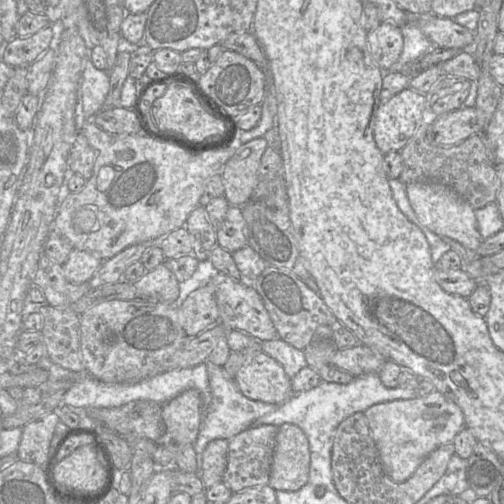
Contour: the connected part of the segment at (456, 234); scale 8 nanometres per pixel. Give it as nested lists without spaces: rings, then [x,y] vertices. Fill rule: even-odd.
[[[420,181],[406,184],[409,203],[419,221],[440,237],[456,240],[470,251],[476,251],[483,238],[481,237],[475,209],[452,188],[436,181]]]

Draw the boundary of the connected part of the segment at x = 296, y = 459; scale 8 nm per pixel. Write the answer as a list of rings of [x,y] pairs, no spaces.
[[[294,424],[278,427],[268,484],[276,491],[297,491],[309,477],[310,450],[304,432]]]

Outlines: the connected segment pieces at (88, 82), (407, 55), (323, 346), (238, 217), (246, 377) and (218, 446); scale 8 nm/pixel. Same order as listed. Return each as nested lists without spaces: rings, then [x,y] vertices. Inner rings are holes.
[[[87,58],[79,87],[77,131],[81,131],[84,123],[92,121],[102,109],[109,87],[109,72],[97,69],[91,58]]]
[[[406,24],[401,29],[403,35],[403,50],[396,63],[385,72],[391,73],[406,73],[414,75],[423,71],[419,67],[419,60],[430,50],[437,47],[430,41],[414,24]]]
[[[332,335],[332,337],[314,337],[303,351],[307,366],[312,368],[322,381],[348,384],[355,377],[332,363],[337,350]]]
[[[230,205],[224,222],[217,229],[217,244],[230,253],[247,244],[241,206]]]
[[[264,352],[245,361],[234,381],[242,394],[254,401],[279,406],[293,395],[284,368]]]
[[[214,439],[202,454],[200,478],[206,489],[222,481],[227,466],[228,442],[226,439]]]

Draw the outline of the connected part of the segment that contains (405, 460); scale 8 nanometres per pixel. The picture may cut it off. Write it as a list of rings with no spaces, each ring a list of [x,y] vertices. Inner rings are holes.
[[[436,390],[414,399],[375,404],[366,410],[364,415],[383,468],[397,483],[406,481],[434,450],[453,442],[465,426],[461,408]]]

